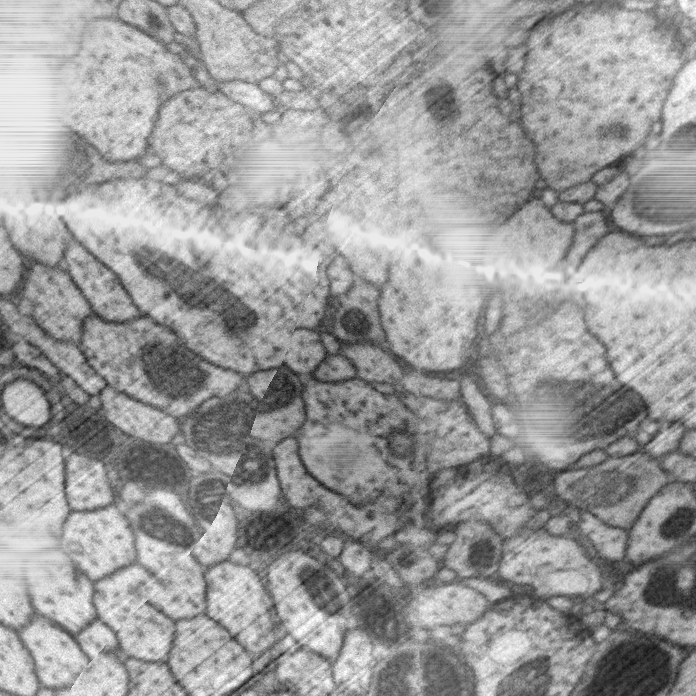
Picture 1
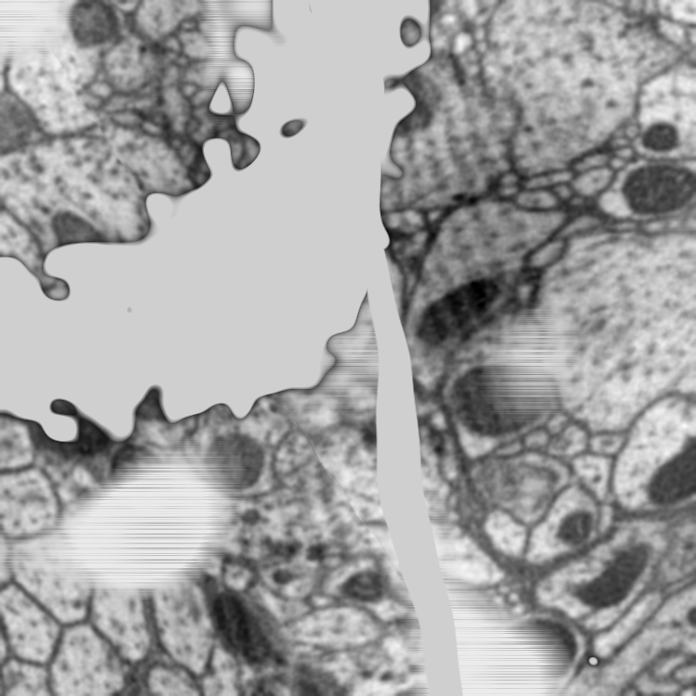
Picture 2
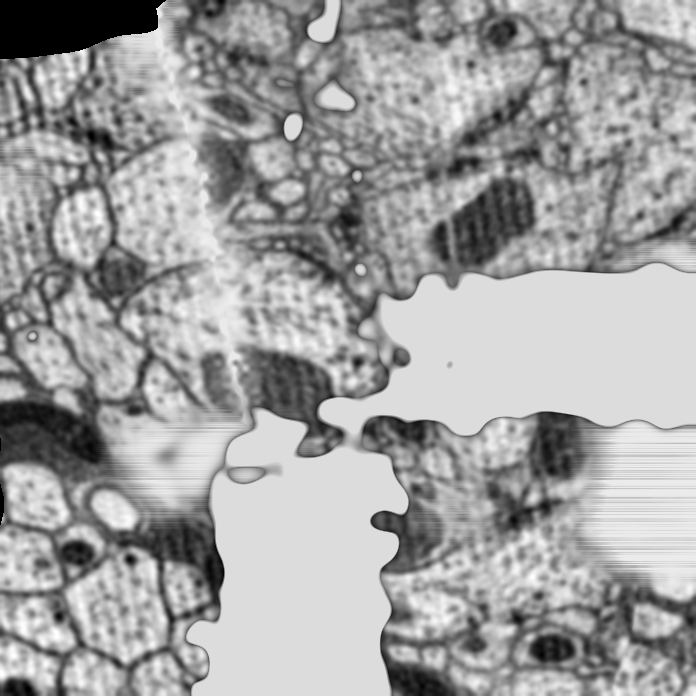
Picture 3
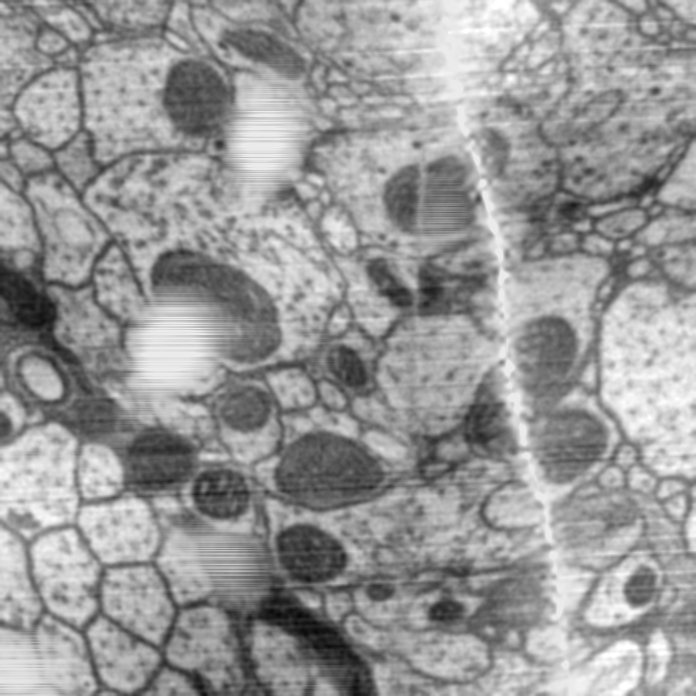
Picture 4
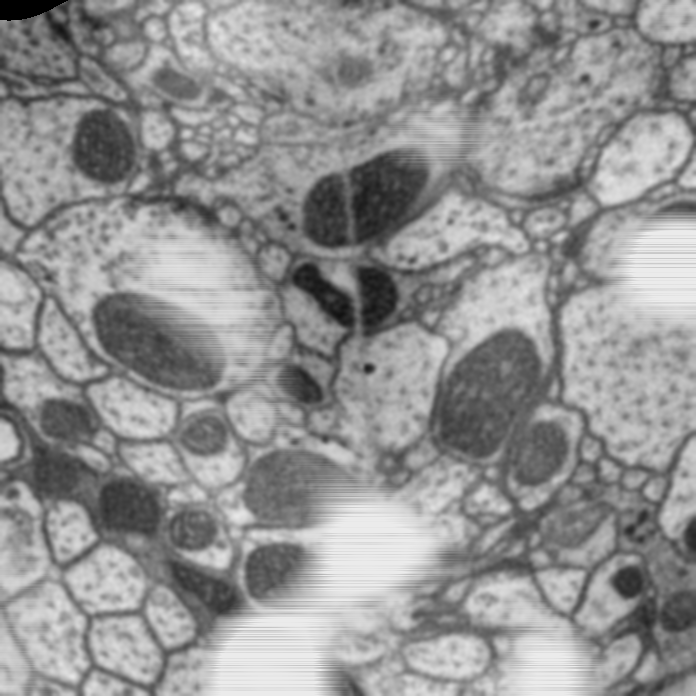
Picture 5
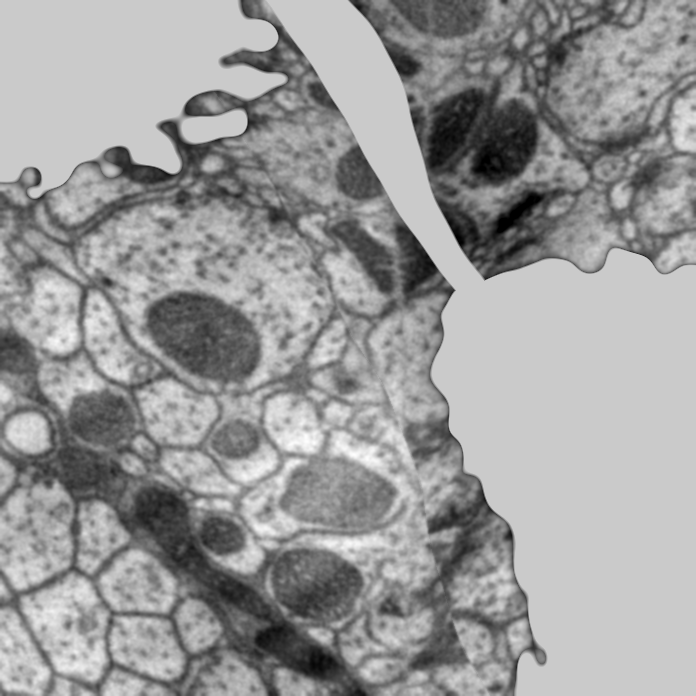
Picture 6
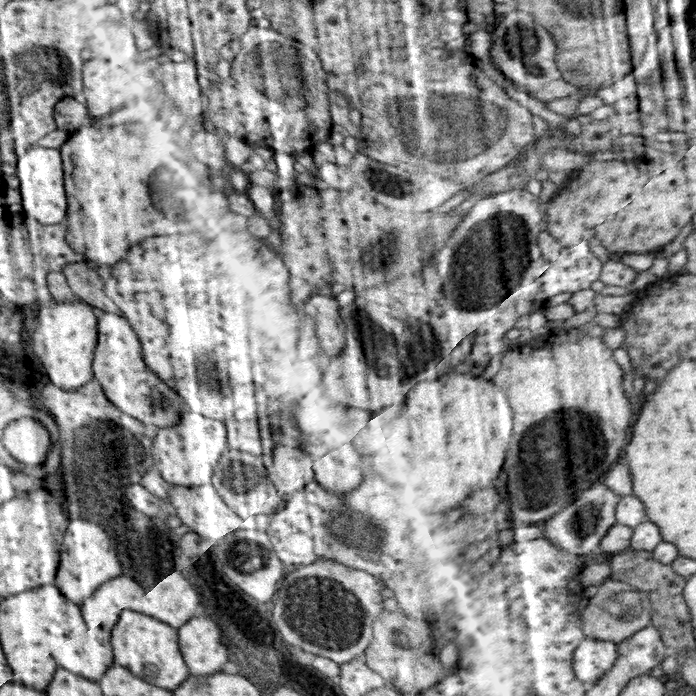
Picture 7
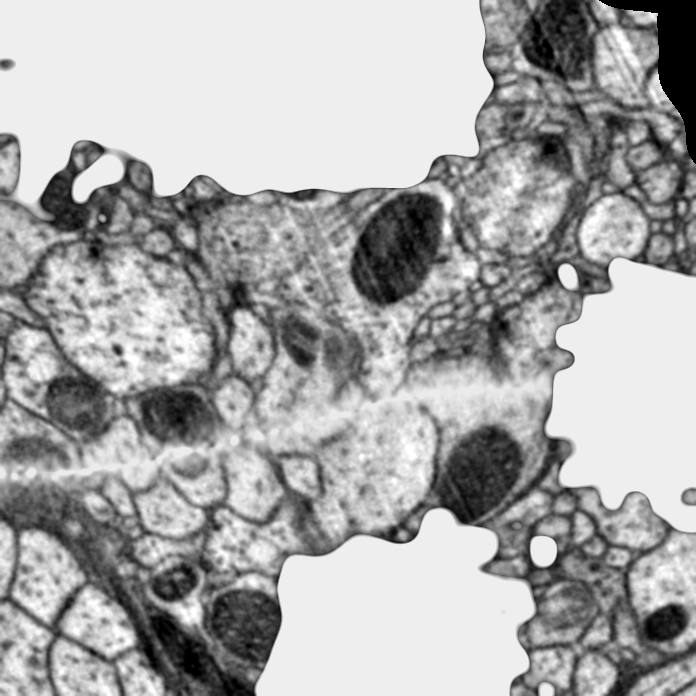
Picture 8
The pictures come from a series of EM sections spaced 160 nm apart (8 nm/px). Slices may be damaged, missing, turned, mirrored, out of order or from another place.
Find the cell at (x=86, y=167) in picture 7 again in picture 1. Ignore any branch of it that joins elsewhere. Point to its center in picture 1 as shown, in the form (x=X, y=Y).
(x=110, y=93)

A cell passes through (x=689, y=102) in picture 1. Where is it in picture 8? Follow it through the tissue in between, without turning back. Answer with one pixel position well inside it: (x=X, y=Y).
(x=614, y=231)

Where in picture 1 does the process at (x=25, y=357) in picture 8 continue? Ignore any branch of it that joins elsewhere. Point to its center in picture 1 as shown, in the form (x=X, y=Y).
(x=109, y=300)

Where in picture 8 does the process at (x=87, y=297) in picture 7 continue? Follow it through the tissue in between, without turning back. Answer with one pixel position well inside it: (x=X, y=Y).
(x=5, y=300)

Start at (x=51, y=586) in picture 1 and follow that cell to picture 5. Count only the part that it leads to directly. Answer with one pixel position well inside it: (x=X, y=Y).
(x=51, y=630)

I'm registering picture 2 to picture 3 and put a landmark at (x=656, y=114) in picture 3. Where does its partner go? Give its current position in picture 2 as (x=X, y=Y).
(x=583, y=45)

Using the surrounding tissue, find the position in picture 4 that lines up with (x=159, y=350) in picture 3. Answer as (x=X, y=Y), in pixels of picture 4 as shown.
(x=114, y=229)

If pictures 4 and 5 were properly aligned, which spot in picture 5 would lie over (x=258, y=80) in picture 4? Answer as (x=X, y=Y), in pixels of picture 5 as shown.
(x=170, y=111)

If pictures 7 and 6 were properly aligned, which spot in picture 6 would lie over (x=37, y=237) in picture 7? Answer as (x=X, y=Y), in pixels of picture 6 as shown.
(x=10, y=227)

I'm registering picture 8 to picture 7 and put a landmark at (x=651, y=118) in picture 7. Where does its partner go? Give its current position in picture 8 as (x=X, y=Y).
(x=547, y=88)

